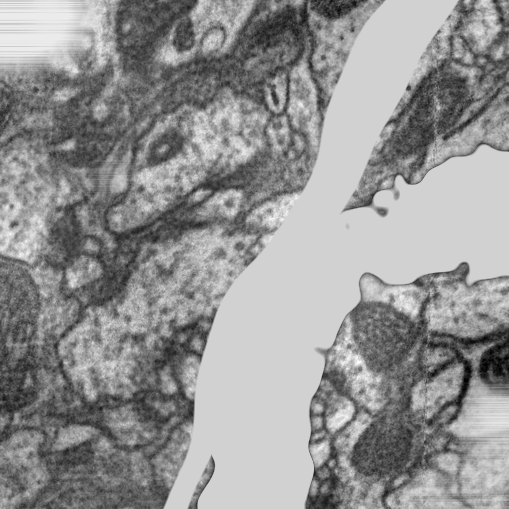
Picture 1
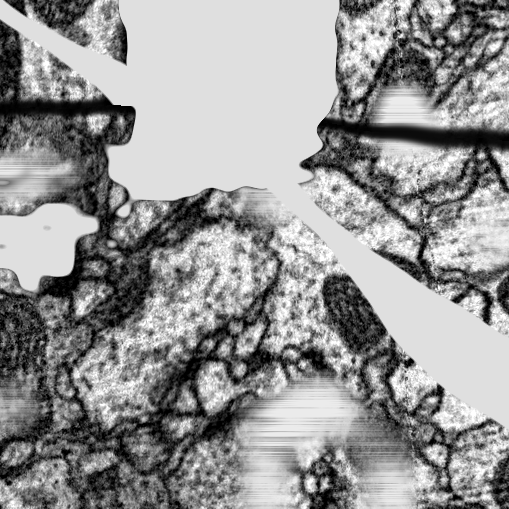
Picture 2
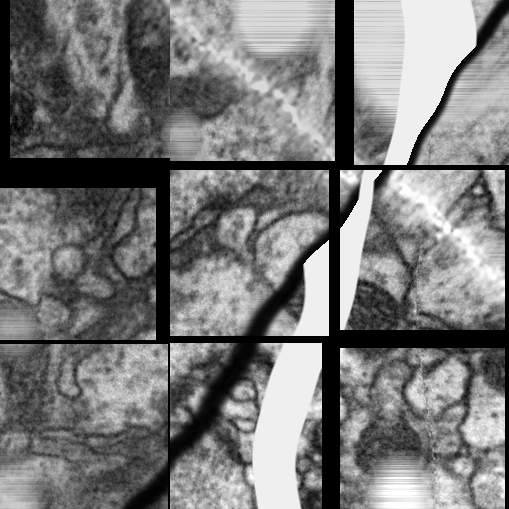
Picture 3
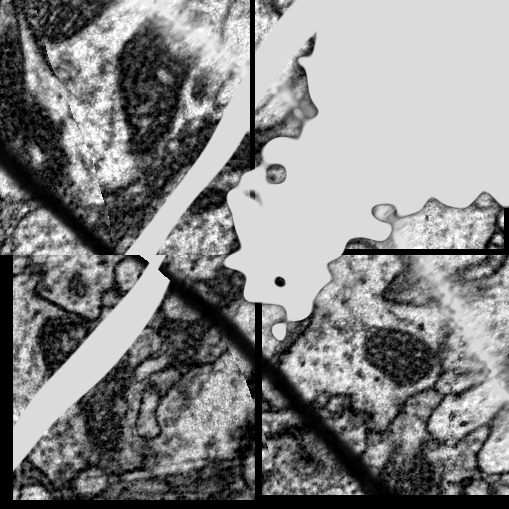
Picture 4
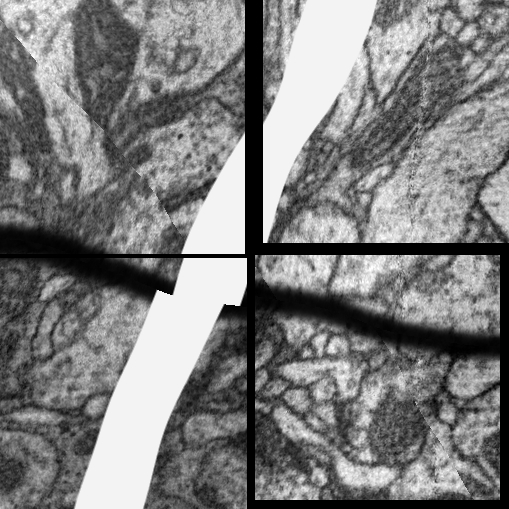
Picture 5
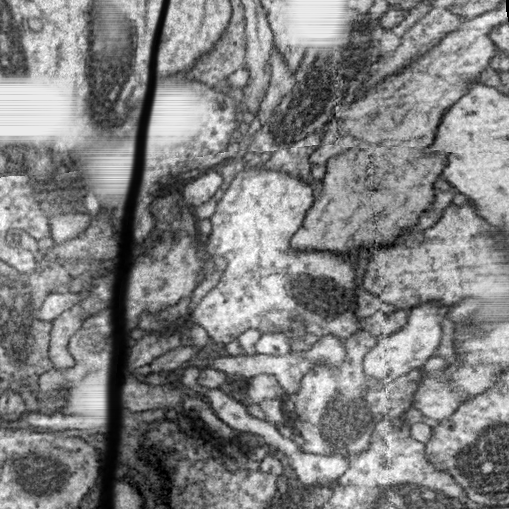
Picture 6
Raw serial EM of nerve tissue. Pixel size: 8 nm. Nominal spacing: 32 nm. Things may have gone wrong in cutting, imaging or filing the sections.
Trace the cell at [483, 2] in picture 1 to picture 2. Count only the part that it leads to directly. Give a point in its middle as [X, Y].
[438, 3]

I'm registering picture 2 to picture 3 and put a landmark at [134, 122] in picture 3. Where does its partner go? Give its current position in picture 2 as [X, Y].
[109, 125]

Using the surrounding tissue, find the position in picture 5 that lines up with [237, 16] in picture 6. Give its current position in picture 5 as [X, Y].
[273, 24]

